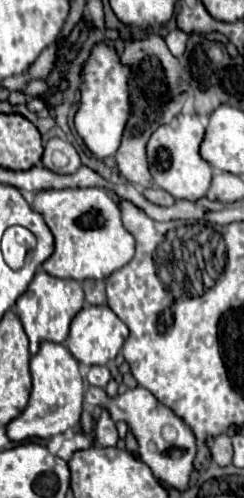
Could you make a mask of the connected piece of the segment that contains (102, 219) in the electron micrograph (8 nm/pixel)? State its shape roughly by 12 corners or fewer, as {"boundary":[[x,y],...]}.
{"boundary":[[102,188],[42,190],[50,276],[104,280],[134,256]]}

